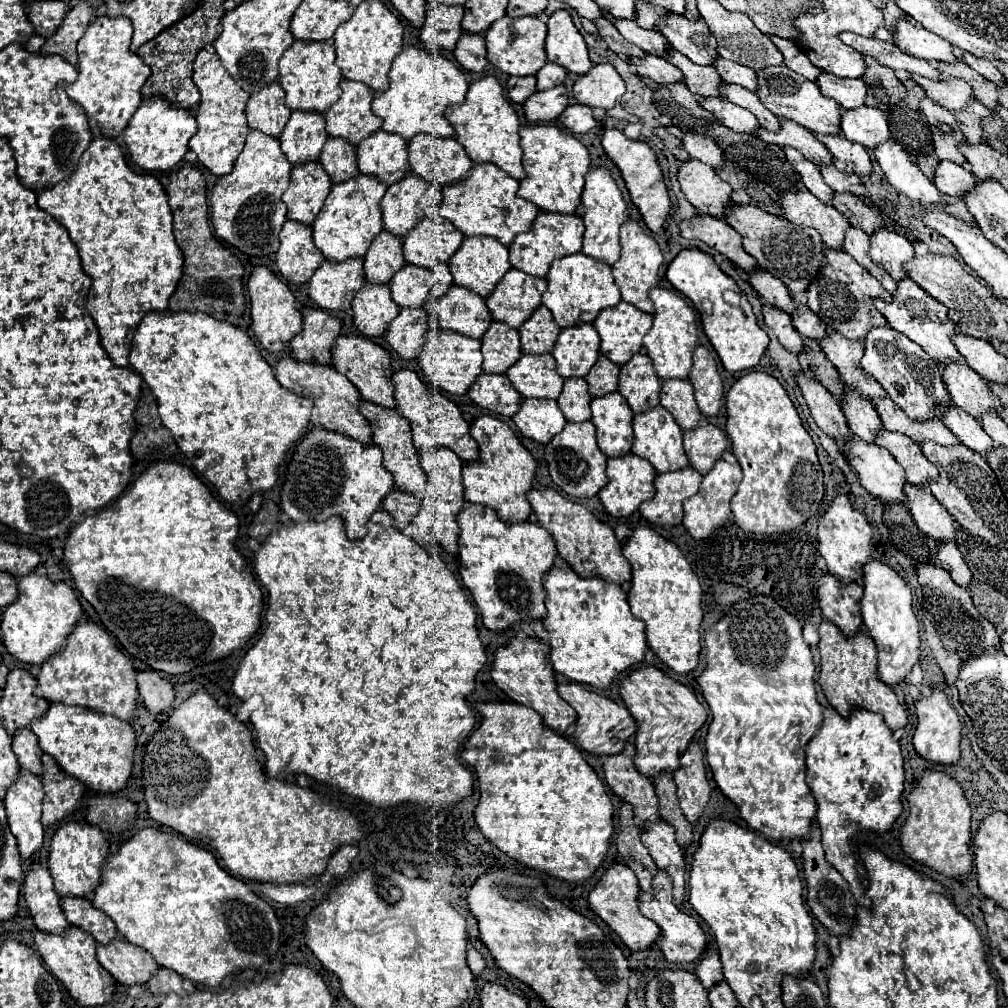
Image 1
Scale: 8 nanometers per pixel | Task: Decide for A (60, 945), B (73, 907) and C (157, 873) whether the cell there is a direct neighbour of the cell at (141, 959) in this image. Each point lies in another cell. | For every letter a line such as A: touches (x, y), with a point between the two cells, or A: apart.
A: touches (102, 965)
B: touches (108, 942)
C: touches (141, 947)

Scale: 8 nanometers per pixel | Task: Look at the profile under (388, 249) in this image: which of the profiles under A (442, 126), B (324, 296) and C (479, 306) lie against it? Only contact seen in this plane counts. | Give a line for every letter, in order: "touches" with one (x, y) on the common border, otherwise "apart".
A: apart
B: touches (363, 269)
C: apart

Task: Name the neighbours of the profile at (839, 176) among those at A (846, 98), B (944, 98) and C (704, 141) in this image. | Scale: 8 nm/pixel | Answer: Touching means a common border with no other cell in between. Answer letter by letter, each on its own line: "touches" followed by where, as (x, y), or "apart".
A: apart
B: apart
C: apart

